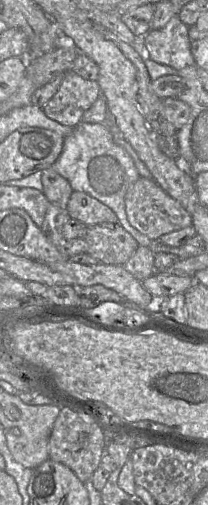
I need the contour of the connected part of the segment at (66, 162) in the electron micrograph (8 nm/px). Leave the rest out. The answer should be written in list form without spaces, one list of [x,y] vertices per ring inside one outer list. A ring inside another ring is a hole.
[[[80,122],[73,127],[71,132],[64,137],[62,151],[51,167],[67,179],[73,191],[85,192],[108,206],[115,213],[118,223],[139,245],[150,247],[152,240],[128,222],[125,212],[125,195],[140,175],[131,157],[114,142],[106,123]]]

